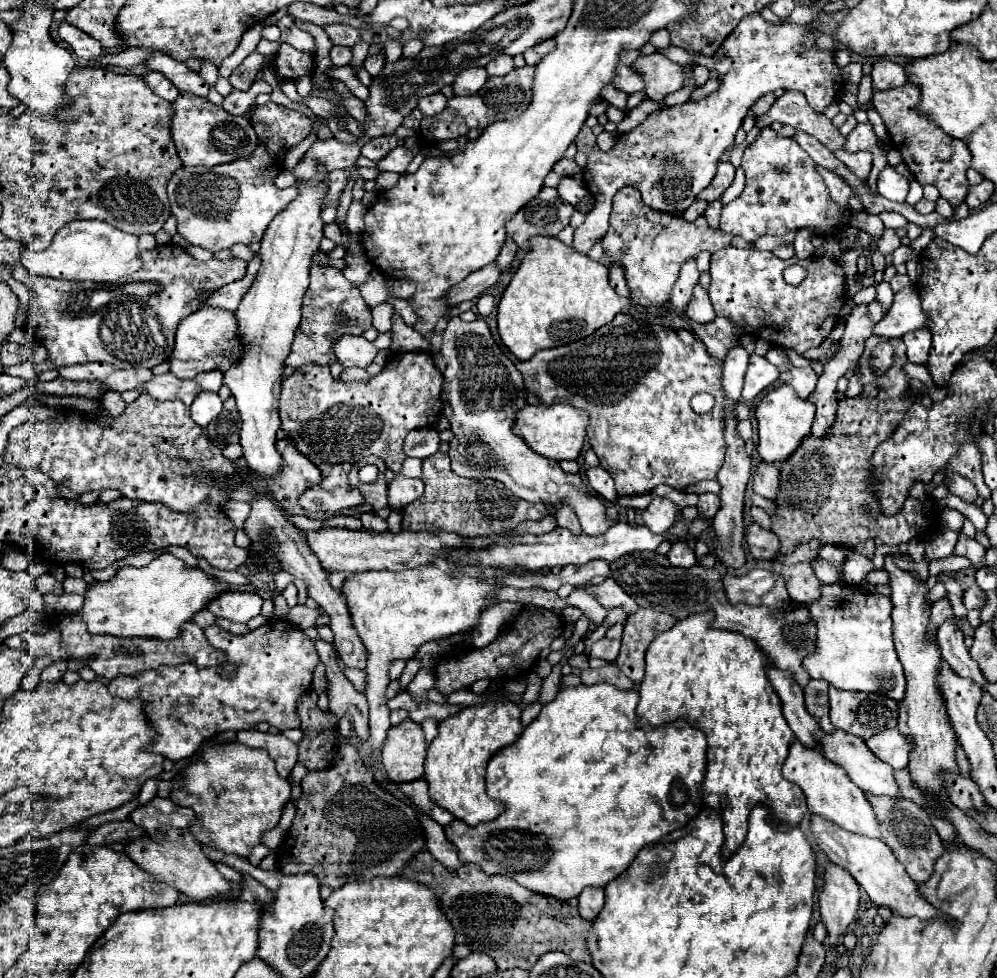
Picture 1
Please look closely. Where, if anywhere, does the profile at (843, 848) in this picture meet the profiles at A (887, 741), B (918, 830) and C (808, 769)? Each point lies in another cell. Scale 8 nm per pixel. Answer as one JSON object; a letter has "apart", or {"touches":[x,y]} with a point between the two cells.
{"A":"apart","B":{"touches":[898,861]},"C":{"touches":[843,827]}}

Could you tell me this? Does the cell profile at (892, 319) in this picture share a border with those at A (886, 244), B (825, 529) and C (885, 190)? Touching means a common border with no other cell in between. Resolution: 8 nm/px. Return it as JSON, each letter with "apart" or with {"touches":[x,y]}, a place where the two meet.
{"A":"apart","B":{"touches":[886,337]},"C":"apart"}

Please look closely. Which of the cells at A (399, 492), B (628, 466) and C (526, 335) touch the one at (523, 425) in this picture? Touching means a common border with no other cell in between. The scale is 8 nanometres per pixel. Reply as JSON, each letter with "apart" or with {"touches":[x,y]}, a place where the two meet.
{"A":"apart","B":{"touches":[573,407]},"C":"apart"}

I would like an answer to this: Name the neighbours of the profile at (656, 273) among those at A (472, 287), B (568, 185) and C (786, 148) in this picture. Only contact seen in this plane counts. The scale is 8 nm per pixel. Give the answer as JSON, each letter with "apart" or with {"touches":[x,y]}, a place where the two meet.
{"A":"apart","B":"apart","C":{"touches":[725,232]}}

